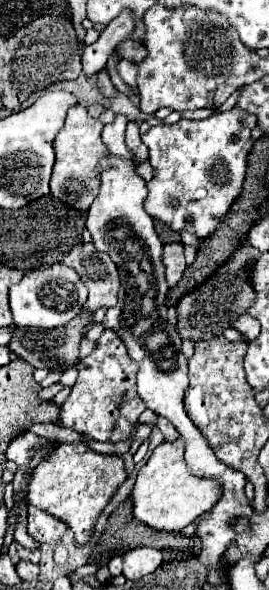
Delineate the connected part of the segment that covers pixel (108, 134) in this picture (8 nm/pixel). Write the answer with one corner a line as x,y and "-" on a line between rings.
117,114
113,124
107,124
103,130
103,142
107,150
123,160
133,160
133,152
125,146
125,126
127,126
127,116

